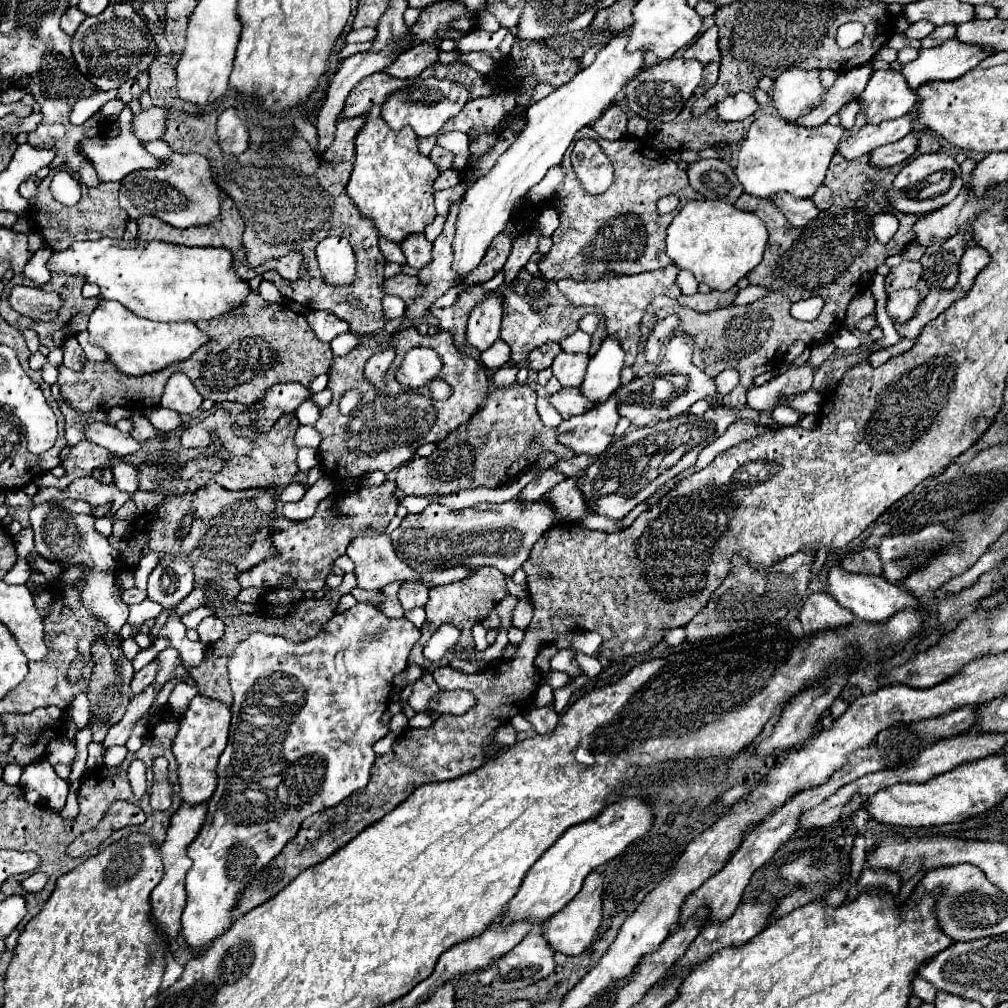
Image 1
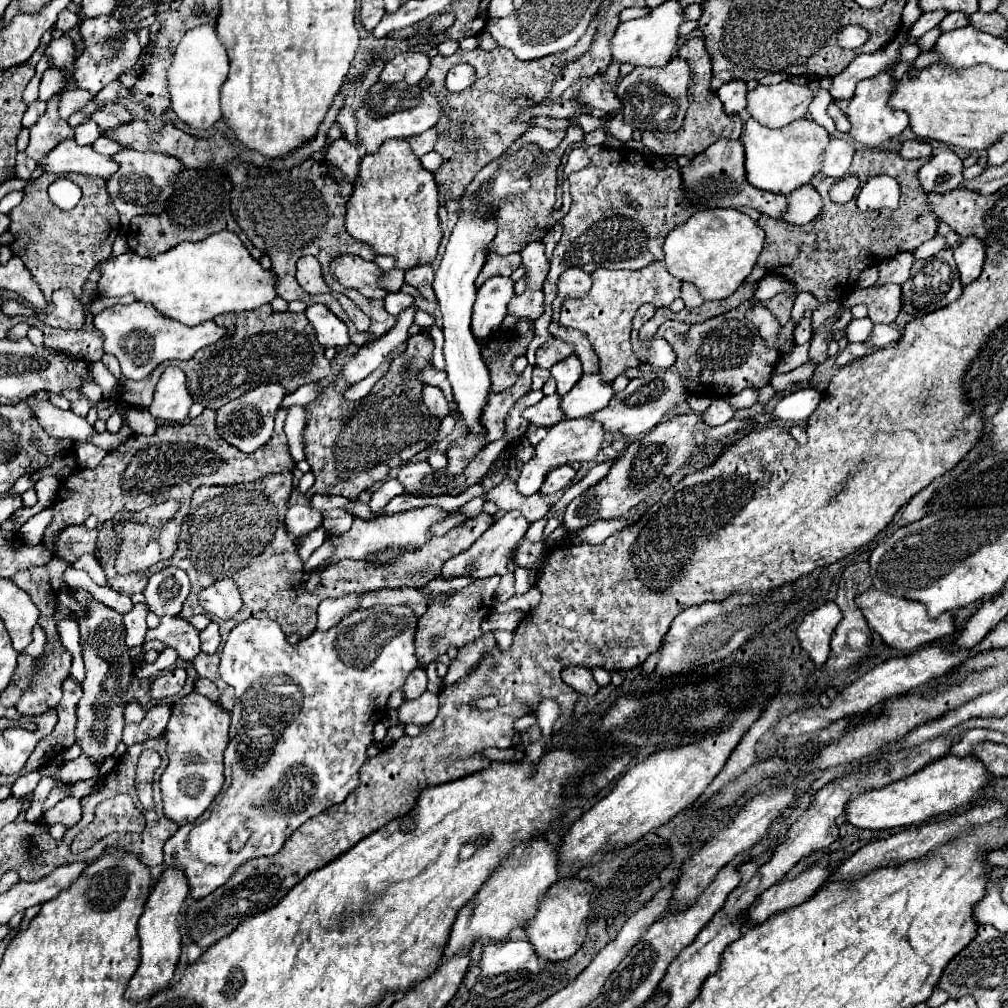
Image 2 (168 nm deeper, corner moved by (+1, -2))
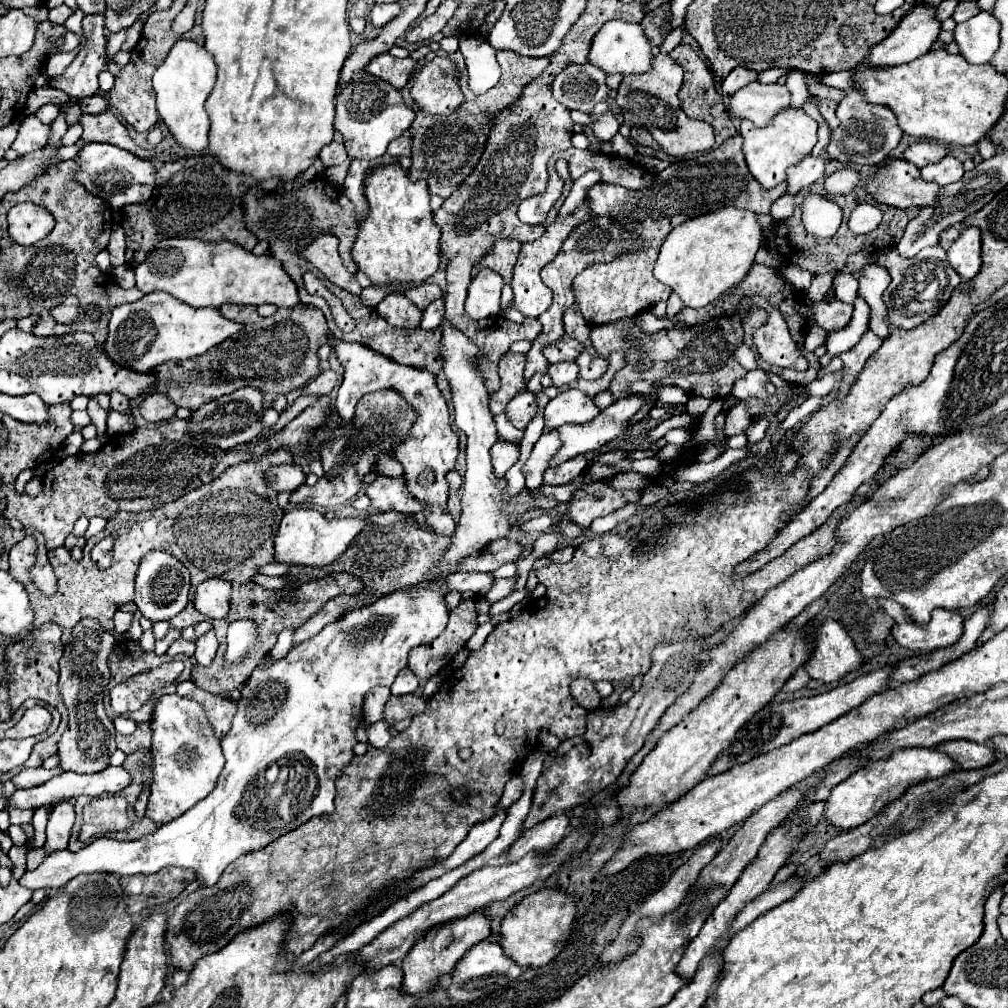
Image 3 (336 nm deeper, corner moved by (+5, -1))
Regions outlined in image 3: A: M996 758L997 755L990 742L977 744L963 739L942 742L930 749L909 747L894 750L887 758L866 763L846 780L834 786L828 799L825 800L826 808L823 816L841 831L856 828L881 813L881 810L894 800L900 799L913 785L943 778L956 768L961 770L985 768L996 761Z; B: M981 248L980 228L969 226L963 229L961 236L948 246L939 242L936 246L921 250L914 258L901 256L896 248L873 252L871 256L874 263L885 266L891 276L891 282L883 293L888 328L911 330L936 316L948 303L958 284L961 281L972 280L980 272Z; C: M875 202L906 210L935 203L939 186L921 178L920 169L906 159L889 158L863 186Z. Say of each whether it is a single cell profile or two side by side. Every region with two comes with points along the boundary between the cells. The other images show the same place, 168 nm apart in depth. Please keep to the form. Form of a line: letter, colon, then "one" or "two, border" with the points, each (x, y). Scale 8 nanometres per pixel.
A: two, border (934, 748), (945, 753), (957, 767)
B: two, border (946, 246), (947, 261), (961, 280)
C: one

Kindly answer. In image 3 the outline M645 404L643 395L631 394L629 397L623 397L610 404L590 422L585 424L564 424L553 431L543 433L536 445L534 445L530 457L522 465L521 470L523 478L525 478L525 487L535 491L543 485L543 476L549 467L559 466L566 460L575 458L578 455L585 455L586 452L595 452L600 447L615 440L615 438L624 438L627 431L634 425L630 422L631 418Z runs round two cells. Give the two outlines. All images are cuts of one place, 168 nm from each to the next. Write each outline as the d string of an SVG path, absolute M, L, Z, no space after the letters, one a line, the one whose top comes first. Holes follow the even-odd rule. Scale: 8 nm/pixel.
M638 393L631 394L629 397L623 397L610 404L610 406L600 411L600 414L596 415L590 422L586 422L585 424L564 424L555 428L561 445L558 447L556 454L553 454L549 467L559 466L566 462L566 460L575 458L578 455L585 455L586 452L595 452L600 447L615 440L615 438L624 438L627 431L634 425L630 422L631 418L645 404L643 395L638 395Z
M555 429L540 436L530 457L527 458L521 468L523 478L525 478L525 487L535 491L543 485L545 471L549 468L550 460L560 445L561 442L559 442L558 433Z

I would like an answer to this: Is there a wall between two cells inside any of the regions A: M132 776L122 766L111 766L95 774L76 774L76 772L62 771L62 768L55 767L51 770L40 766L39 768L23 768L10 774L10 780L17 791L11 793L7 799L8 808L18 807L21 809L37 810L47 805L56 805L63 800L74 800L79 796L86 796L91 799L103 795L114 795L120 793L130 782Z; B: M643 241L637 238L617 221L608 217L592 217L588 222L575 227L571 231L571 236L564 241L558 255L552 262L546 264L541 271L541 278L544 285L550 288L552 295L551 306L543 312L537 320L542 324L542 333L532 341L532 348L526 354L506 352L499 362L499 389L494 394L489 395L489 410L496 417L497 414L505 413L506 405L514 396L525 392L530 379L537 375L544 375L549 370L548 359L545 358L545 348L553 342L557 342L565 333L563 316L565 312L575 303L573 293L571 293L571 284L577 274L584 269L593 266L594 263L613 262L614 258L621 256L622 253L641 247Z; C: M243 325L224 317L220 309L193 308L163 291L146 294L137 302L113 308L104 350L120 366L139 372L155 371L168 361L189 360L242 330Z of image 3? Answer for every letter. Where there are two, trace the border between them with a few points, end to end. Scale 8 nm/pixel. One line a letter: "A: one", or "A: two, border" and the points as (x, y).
A: two, border (63, 771), (35, 786), (17, 790)
B: two, border (526, 354), (526, 361), (522, 370), (522, 379), (526, 384)
C: one

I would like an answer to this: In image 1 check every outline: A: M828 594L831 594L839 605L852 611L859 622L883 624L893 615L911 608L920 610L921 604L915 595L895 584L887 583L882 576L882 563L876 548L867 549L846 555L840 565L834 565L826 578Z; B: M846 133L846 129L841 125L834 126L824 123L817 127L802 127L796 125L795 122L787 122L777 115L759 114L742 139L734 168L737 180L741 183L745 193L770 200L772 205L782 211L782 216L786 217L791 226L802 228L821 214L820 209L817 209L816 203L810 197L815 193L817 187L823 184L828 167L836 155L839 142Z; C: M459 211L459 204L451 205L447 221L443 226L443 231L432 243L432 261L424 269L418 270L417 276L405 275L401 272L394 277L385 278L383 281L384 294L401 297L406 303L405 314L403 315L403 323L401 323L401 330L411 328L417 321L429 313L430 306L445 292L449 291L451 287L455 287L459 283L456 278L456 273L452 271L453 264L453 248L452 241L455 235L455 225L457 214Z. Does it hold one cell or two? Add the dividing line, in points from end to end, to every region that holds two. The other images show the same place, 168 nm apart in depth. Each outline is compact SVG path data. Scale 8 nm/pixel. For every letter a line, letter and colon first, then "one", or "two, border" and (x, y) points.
A: two, border (839, 566), (848, 572), (881, 576)
B: two, border (809, 198), (797, 197), (780, 191), (772, 195), (770, 199)
C: two, border (417, 275), (418, 280), (425, 288), (406, 306)

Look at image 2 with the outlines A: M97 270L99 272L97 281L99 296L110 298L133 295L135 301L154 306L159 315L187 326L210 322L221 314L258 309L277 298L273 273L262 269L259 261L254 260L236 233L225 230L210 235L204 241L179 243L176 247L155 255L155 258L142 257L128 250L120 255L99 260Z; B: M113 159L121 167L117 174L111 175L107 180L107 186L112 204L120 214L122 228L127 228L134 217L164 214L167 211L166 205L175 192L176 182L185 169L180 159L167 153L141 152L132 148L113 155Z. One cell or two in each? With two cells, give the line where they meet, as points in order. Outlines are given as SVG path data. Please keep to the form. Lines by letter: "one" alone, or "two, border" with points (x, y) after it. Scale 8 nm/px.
A: one
B: one

